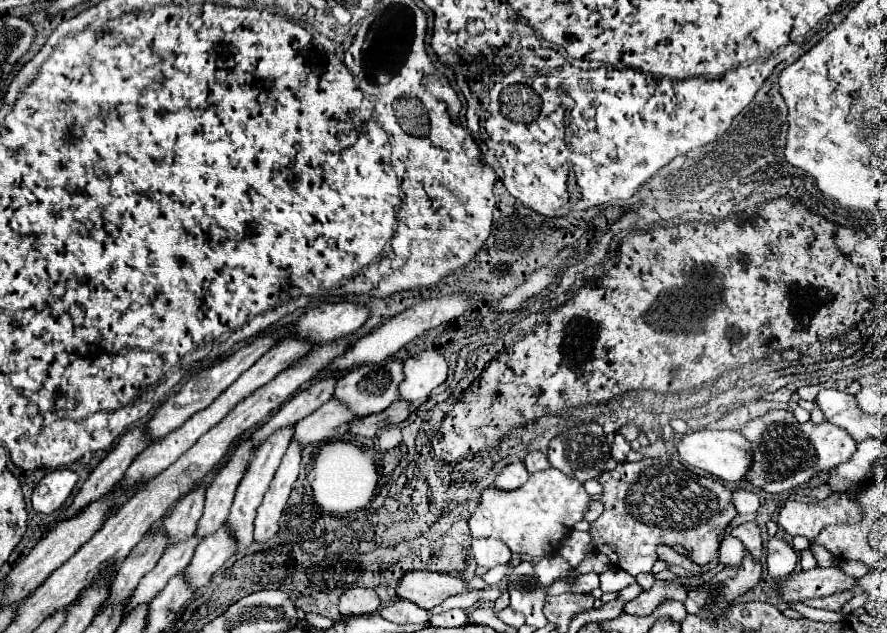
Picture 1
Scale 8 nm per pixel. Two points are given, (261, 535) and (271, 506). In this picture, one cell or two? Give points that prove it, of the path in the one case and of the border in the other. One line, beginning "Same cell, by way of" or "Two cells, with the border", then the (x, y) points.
Same cell, by way of (263, 520)

